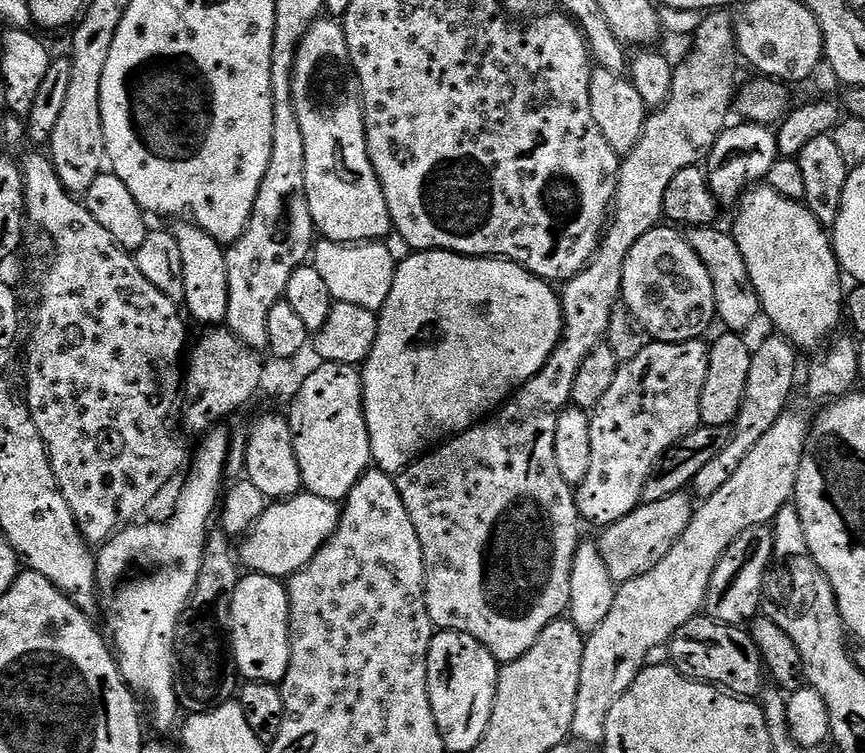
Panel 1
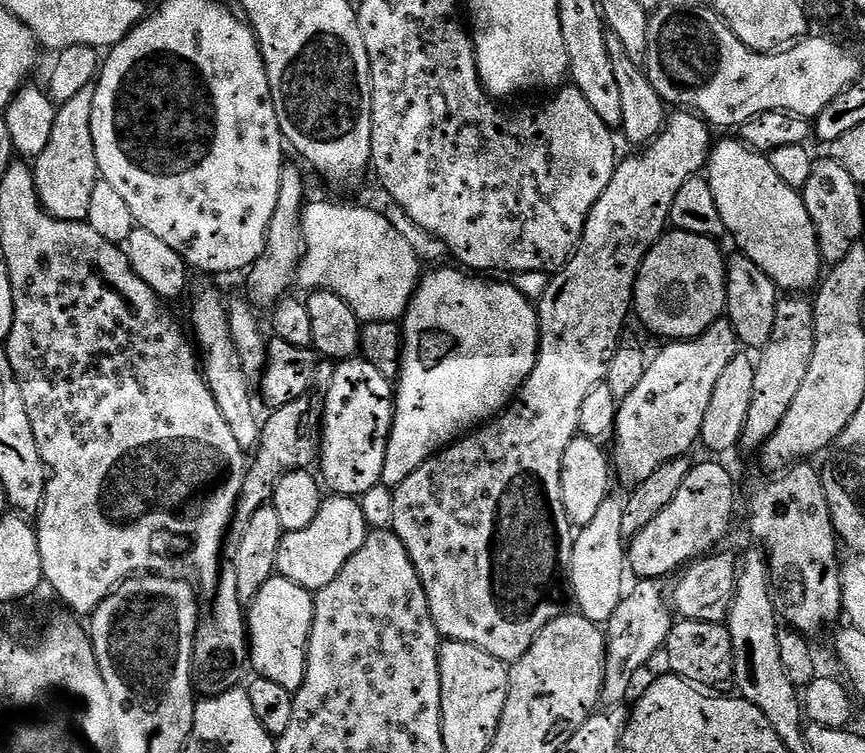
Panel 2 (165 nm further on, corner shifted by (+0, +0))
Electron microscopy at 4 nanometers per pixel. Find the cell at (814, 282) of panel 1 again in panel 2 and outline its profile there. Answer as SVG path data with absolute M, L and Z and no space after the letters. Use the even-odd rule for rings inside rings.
M736 138L724 140L721 144L719 141L709 155L706 178L710 182L710 190L714 190L714 202L718 202L718 214L722 214L725 233L736 239L740 247L737 249L749 256L754 266L761 268L776 283L777 289L788 294L804 294L815 289L822 276L822 261L814 222L810 222L803 195L797 189L786 186L786 182L774 174L774 166L770 166L767 155L753 152L747 144Z

